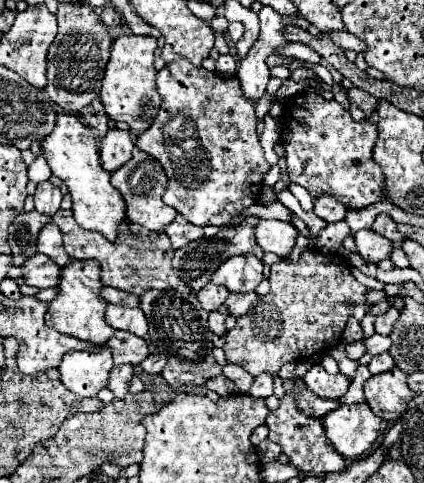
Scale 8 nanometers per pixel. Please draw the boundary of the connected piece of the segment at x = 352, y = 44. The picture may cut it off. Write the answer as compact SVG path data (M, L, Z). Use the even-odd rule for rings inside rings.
M339 30L339 32L323 32L323 36L331 38L339 48L343 50L355 50L355 52L363 52L365 50L365 42L361 42L357 36L353 36L347 30Z

